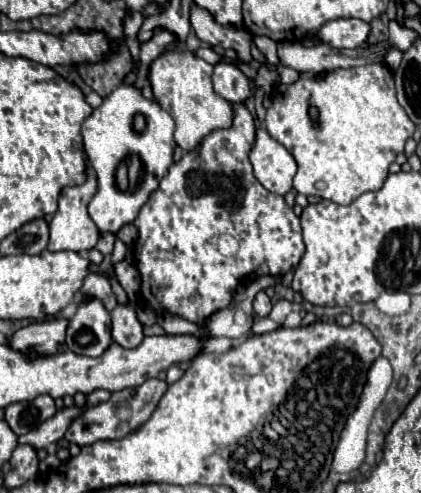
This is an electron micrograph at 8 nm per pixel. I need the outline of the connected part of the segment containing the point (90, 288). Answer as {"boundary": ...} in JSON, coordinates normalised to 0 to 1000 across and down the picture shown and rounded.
{"boundary":[[[209,556],[200,564],[200,576],[190,584],[190,592],[200,600],[223,600],[223,604],[238,604],[252,621],[252,629],[271,629],[276,625],[276,600],[261,584],[261,568],[257,560],[238,560],[238,556]]]}

